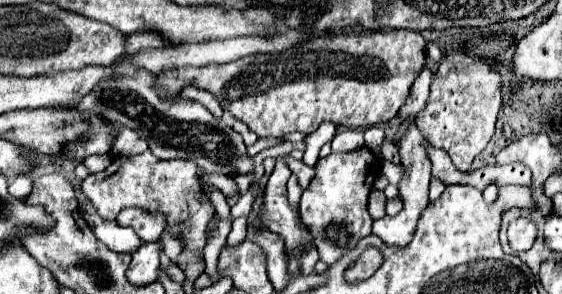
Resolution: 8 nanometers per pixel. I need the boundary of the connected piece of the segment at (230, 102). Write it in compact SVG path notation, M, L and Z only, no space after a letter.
M390 30L390 32L374 32L374 34L338 34L334 36L332 40L312 40L308 44L302 44L302 46L296 46L288 52L280 52L280 54L256 54L256 56L246 56L246 58L240 58L240 60L234 60L234 62L228 62L228 64L212 64L212 66L206 66L206 68L178 68L178 70L170 70L170 72L164 72L158 76L158 90L162 96L176 96L178 92L182 92L182 88L186 84L196 84L198 88L204 88L204 90L210 90L218 102L222 104L224 110L228 110L232 116L240 118L250 130L254 130L258 136L284 136L288 132L302 132L302 134L310 134L314 132L322 122L334 122L336 126L342 126L342 128L348 128L348 126L372 126L372 124L382 124L382 122L388 122L392 120L398 110L404 106L408 94L410 94L410 88L420 72L420 68L424 68L426 64L426 42L424 38L414 32L414 30Z

